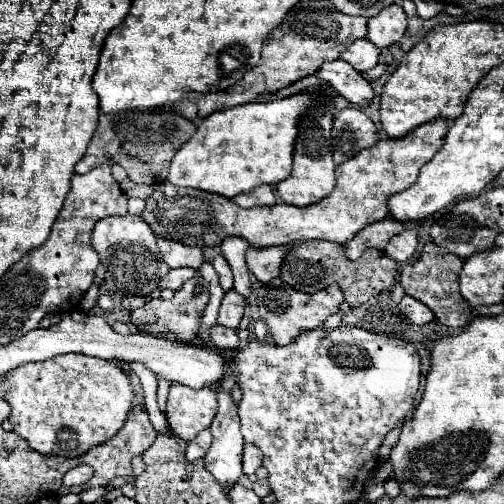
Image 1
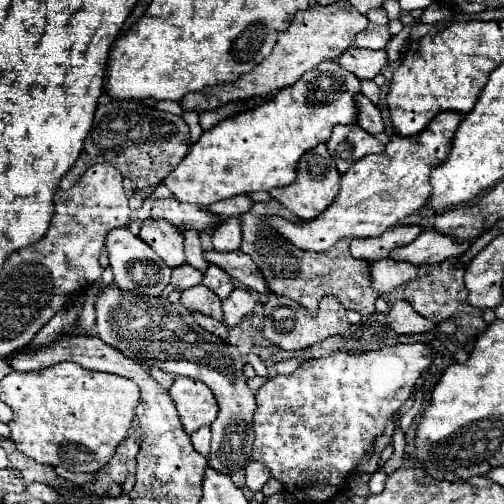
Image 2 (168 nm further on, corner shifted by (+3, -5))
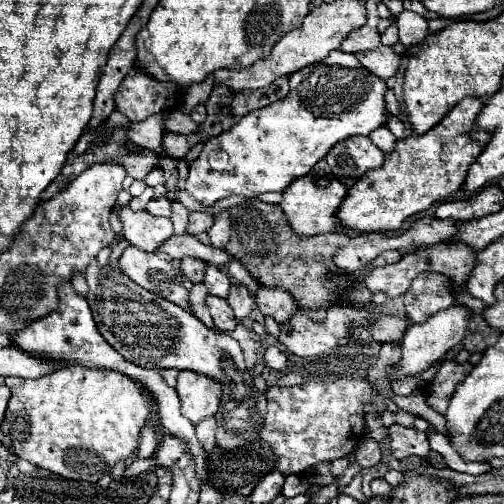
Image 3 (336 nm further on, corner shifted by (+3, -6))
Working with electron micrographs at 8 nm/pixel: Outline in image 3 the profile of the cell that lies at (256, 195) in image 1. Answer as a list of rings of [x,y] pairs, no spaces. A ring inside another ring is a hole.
[[[197,211],[197,213],[189,213],[189,225],[187,225],[187,231],[191,235],[199,235],[203,231],[207,231],[213,223],[213,217],[205,211]]]

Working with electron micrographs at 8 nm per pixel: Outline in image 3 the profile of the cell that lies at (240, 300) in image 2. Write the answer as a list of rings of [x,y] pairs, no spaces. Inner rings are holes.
[[[233,285],[231,287],[227,303],[233,307],[237,319],[243,319],[251,313],[251,293],[243,285]]]

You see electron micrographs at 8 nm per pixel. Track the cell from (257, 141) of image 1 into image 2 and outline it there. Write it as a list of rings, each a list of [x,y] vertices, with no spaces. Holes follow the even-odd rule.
[[[323,62],[323,66],[303,74],[295,86],[287,86],[269,102],[205,130],[163,184],[179,202],[199,206],[211,206],[237,194],[287,186],[295,180],[295,168],[303,152],[327,142],[335,124],[353,124],[357,120],[353,102],[357,92],[359,80],[355,74],[349,74],[337,62]]]

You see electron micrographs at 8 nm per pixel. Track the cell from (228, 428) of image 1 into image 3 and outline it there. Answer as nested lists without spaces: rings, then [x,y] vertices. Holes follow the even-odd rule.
[[[93,259],[85,269],[85,279],[89,285],[87,303],[93,311],[93,319],[105,341],[115,347],[127,361],[147,367],[147,369],[191,369],[201,375],[219,379],[223,387],[227,385],[227,395],[221,399],[221,409],[217,411],[217,445],[223,449],[235,449],[251,439],[257,439],[259,429],[265,421],[265,395],[253,385],[243,361],[243,351],[239,343],[217,329],[205,327],[191,311],[185,311],[159,295],[143,291],[137,283],[131,283],[123,271],[117,271],[111,263],[99,267]]]

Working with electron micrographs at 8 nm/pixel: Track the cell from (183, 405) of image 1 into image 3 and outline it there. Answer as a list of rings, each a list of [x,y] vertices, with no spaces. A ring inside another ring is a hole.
[[[179,371],[175,389],[181,399],[181,413],[191,419],[191,423],[197,425],[201,419],[217,413],[221,403],[219,381],[195,371]]]

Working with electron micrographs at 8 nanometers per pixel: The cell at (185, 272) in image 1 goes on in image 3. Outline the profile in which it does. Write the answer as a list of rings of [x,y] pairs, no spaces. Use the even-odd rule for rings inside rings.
[[[183,257],[183,259],[181,259],[181,269],[185,271],[185,275],[187,275],[193,283],[197,283],[197,281],[203,279],[205,269],[207,269],[207,263],[203,263],[203,261],[195,259],[195,257]]]

